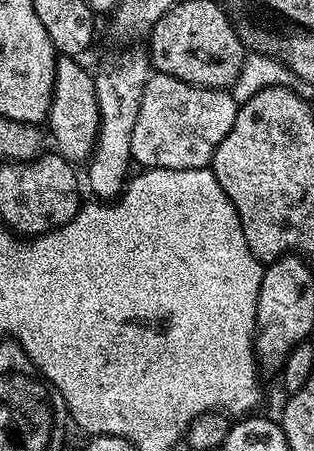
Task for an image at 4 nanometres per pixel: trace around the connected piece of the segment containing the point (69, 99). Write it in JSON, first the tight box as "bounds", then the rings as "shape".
{"bounds":[46,56,99,163],"shape":[[[60,56],[55,63],[55,82],[53,99],[46,124],[51,125],[49,137],[55,140],[54,148],[60,157],[72,163],[88,160],[99,134],[99,108],[95,94],[95,78],[92,70],[82,65],[82,60],[74,57]]]}

